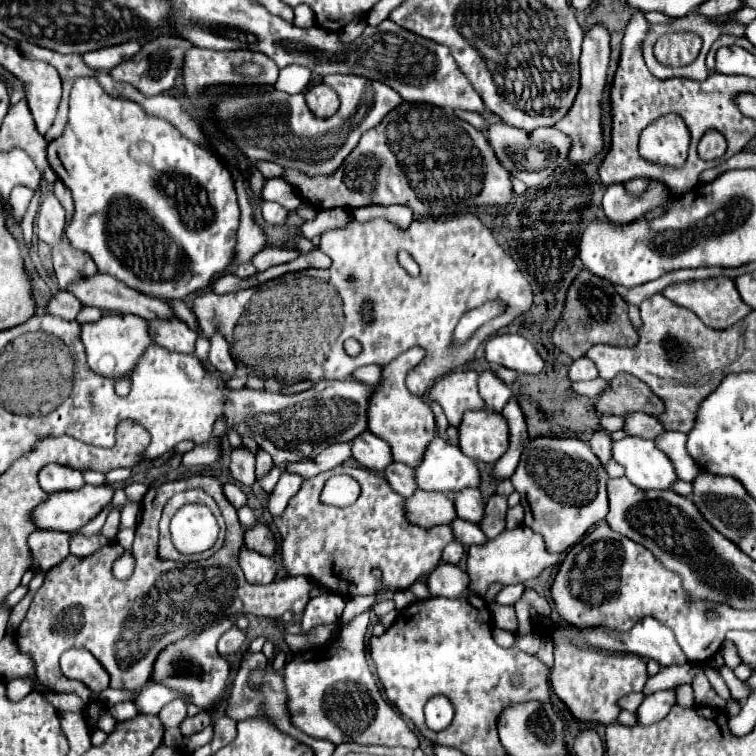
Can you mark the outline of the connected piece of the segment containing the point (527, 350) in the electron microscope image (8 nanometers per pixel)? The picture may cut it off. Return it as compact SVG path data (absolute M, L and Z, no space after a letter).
M495 335L485 345L485 359L493 365L503 365L517 373L539 373L543 359L535 347L521 335Z

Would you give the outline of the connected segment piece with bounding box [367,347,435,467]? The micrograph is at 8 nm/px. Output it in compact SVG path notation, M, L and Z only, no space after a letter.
M411 347L409 351L393 359L389 367L383 369L381 373L383 381L379 383L379 387L375 387L375 391L369 397L369 405L367 405L369 431L381 437L385 443L389 443L391 455L395 461L407 463L409 467L415 467L415 463L419 463L419 459L423 457L425 445L435 435L435 419L433 419L429 405L421 401L419 397L413 397L405 383L407 373L417 367L423 359L425 359L425 351L421 347Z

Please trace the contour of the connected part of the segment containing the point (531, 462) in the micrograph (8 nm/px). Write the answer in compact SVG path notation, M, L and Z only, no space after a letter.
M535 437L527 443L521 461L511 477L515 491L521 495L523 505L527 505L529 517L525 517L525 525L535 533L541 533L549 553L565 553L575 543L579 543L585 533L607 515L607 473L599 457L587 447L585 441L577 437L559 439L559 437Z

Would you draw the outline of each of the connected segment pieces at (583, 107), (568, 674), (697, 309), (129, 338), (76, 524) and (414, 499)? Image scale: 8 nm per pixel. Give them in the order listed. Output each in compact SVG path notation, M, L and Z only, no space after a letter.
M595 23L583 39L583 51L579 59L581 69L581 87L575 97L575 103L567 111L567 115L555 123L555 129L565 133L571 139L569 159L573 165L587 163L599 149L601 149L601 117L599 117L599 103L603 99L603 89L607 85L607 65L609 65L609 31L603 23Z
M567 639L555 643L555 667L551 671L553 693L569 707L569 711L581 721L597 721L609 725L617 719L617 699L633 691L641 691L649 679L645 671L645 659L635 655L605 655L601 651L589 651L575 647Z
M711 277L711 279L673 283L673 285L667 285L661 293L667 299L671 299L673 303L677 303L677 305L681 305L685 309L691 309L711 329L725 329L727 325L737 323L739 319L743 319L751 311L751 307L747 307L741 301L741 297L739 297L739 293L735 289L735 283L729 277Z
M103 315L95 323L81 323L81 341L85 345L85 355L89 367L111 379L121 379L131 367L135 367L139 355L143 355L145 347L151 343L151 337L147 335L147 321L139 319L137 315Z
M83 485L77 491L57 491L31 511L31 521L37 529L73 533L111 503L111 497L113 487L109 485Z
M417 489L411 497L405 499L405 515L411 523L419 527L433 527L433 525L447 525L455 519L455 505L445 493L423 491Z

